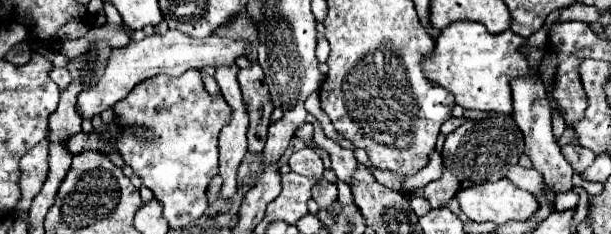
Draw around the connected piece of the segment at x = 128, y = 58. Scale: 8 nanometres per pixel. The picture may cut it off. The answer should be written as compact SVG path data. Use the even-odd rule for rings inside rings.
M167 31L165 35L153 35L145 37L141 41L131 41L125 47L115 47L109 53L107 67L99 83L91 89L81 91L77 99L77 109L83 117L91 119L93 115L105 111L107 107L113 107L117 101L125 99L127 93L139 85L141 81L167 73L167 75L181 75L187 69L201 69L201 67L219 67L219 65L235 65L235 59L241 55L249 55L249 43L245 39L227 39L209 35L203 39L189 37L181 31Z

